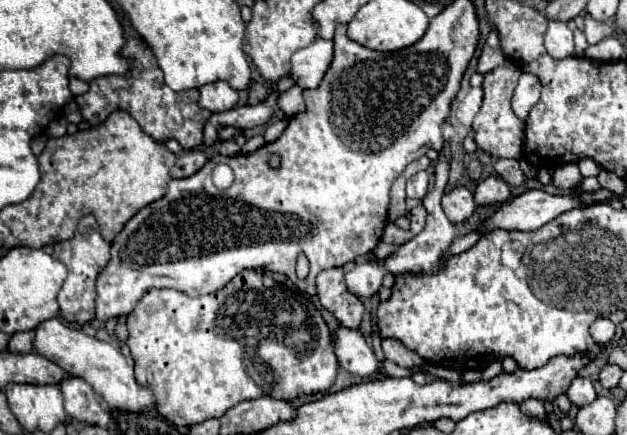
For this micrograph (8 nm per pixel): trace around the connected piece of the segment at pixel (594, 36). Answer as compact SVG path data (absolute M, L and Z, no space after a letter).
M585 16L585 38L587 38L587 42L601 42L607 36L611 36L611 28L607 24L597 22L591 16Z

